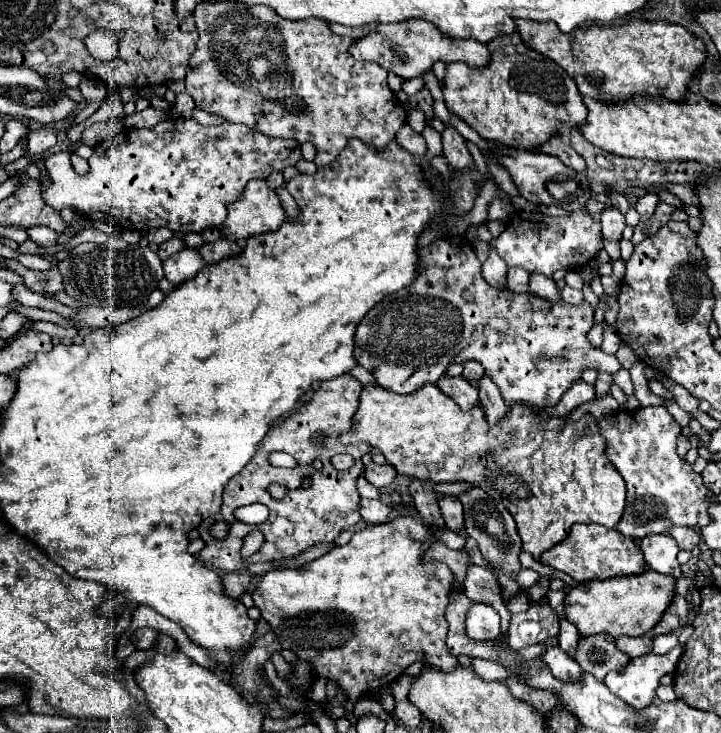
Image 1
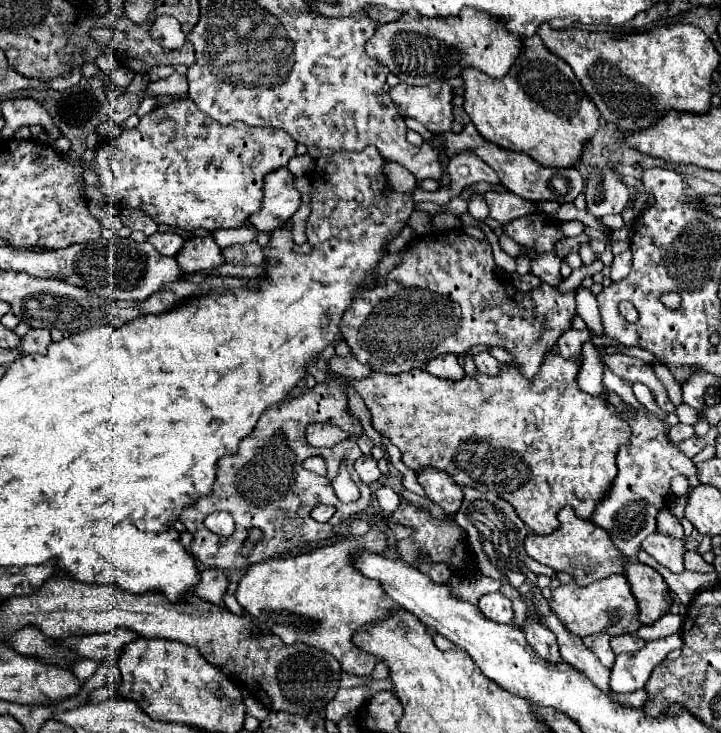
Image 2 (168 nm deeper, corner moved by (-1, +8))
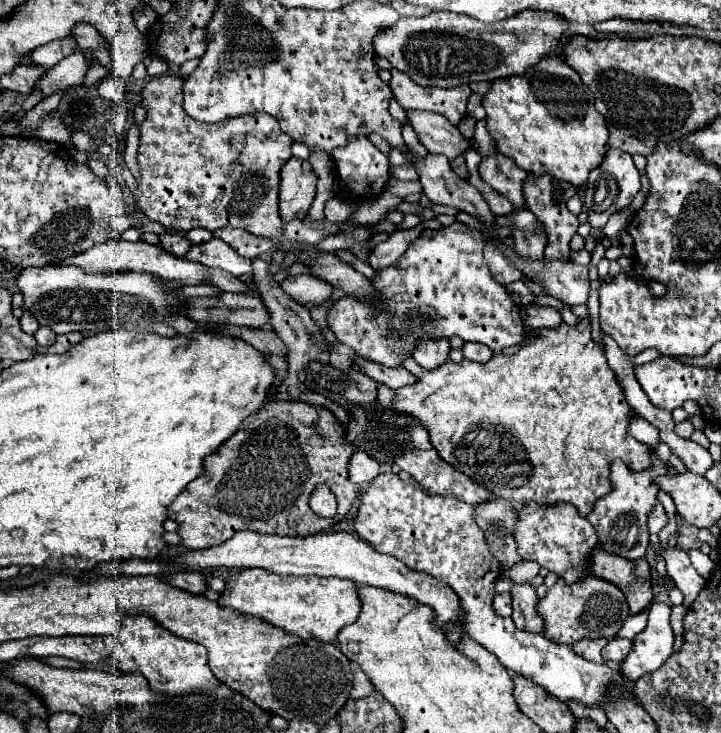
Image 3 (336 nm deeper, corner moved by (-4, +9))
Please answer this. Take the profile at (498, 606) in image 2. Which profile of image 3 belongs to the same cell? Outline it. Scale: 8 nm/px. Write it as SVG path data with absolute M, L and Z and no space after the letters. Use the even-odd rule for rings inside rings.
M498 593L494 597L494 611L498 611L498 615L502 617L510 617L512 615L512 597L508 593Z

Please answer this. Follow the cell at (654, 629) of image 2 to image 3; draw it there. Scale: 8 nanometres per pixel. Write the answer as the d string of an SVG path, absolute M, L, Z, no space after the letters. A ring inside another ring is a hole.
M646 611L640 613L640 615L630 615L626 619L626 623L622 625L622 629L618 631L618 637L624 637L624 639L634 639L638 633L642 633L646 629L646 621L648 621L648 615Z

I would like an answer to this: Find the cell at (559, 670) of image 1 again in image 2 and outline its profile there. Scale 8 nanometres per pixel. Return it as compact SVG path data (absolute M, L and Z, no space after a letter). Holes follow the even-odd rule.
M533 616L521 630L523 630L527 642L537 650L537 654L543 660L549 660L551 664L559 662L559 648L557 648L555 634L537 616Z

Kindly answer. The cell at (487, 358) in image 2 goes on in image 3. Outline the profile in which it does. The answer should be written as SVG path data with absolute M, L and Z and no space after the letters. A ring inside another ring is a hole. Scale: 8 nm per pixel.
M464 343L462 353L464 353L466 359L478 361L478 363L486 363L486 361L490 361L492 355L494 355L494 353L492 353L486 345L482 345L482 343Z

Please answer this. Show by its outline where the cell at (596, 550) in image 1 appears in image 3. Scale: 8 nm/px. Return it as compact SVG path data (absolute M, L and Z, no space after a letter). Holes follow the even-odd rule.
M536 503L526 505L520 509L514 537L518 543L518 553L526 561L540 563L540 567L556 573L566 583L578 583L586 577L592 577L590 559L592 551L600 549L598 535L594 533L594 527L588 523L588 519L578 515L572 503L558 503L552 507L542 507Z

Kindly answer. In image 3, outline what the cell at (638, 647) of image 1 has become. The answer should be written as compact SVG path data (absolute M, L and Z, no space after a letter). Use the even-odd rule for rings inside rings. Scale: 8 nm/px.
M614 637L614 639L610 639L608 641L608 645L604 647L604 651L602 651L602 655L608 659L608 661L614 661L614 663L620 663L626 655L628 655L628 651L630 651L630 647L632 647L632 641L628 641L628 639L618 639L618 637Z

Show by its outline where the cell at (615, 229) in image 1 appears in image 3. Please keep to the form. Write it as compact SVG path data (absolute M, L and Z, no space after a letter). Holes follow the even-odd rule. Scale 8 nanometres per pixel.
M608 149L604 161L596 167L596 171L590 171L584 191L584 209L588 213L590 225L592 227L606 225L608 217L616 211L626 209L638 191L640 191L640 173L634 167L632 157L620 149Z

